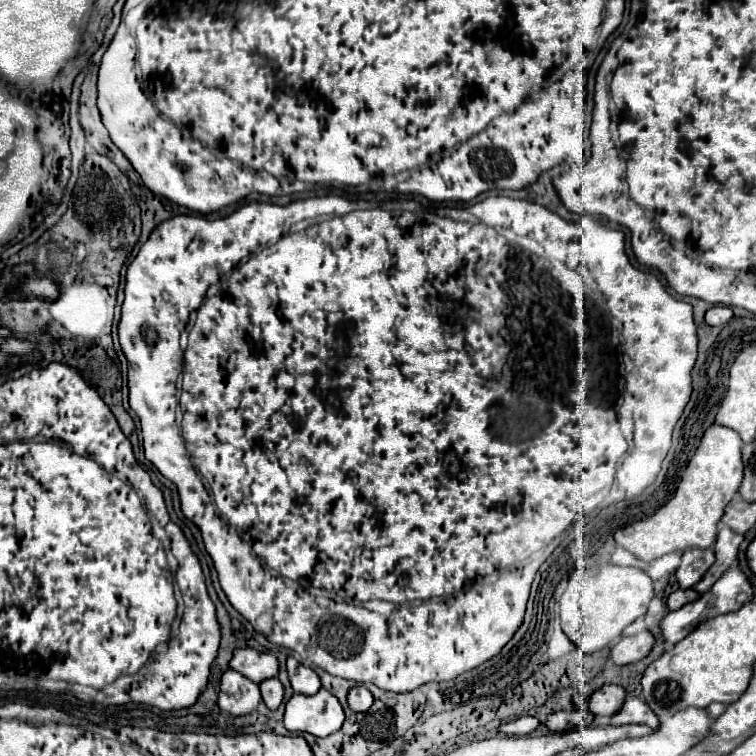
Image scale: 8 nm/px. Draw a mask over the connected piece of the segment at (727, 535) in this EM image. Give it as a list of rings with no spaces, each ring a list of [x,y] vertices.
[[[722,527],[718,531],[718,541],[714,545],[716,563],[706,571],[706,575],[702,577],[702,581],[694,587],[698,593],[706,593],[722,577],[722,573],[736,561],[738,547],[740,547],[742,541],[744,541],[744,535],[734,533],[730,527]]]

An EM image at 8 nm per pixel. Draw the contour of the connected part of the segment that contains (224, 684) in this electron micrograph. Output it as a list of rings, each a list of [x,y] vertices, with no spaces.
[[[234,669],[224,671],[218,693],[218,707],[228,715],[248,715],[260,703],[260,689],[256,683],[238,675]]]

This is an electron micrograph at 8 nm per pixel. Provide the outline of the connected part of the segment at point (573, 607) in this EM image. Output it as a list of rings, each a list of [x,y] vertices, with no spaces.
[[[580,567],[572,573],[568,589],[558,601],[560,627],[570,641],[574,641],[582,653],[594,653],[604,649],[608,643],[616,643],[632,621],[642,617],[648,603],[654,597],[652,579],[636,567]]]

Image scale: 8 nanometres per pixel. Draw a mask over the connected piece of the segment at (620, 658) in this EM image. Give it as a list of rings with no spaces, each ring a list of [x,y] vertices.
[[[640,631],[630,637],[622,637],[614,647],[612,647],[612,661],[616,665],[628,665],[644,659],[654,645],[654,635],[650,631]]]

